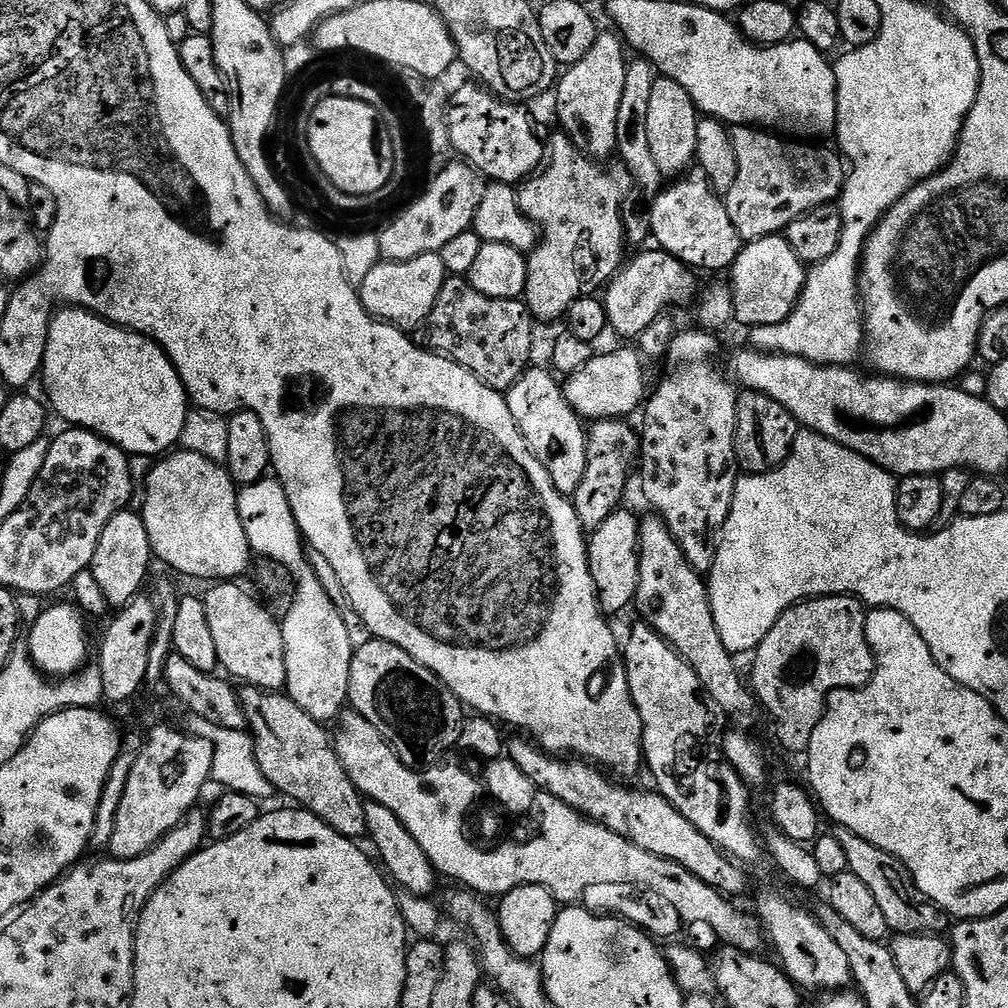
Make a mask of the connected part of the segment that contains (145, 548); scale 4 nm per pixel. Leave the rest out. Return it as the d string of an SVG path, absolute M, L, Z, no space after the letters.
M133 510L114 514L106 530L102 530L102 538L98 538L98 550L94 550L90 569L102 594L106 594L109 609L122 609L136 596L141 595L143 588L140 587L148 580L148 567L151 564L154 564L154 557L143 515Z

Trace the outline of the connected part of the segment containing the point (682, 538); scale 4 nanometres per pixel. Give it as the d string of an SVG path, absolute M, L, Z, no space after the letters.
M695 330L696 332L677 331L676 337L673 338L672 347L669 349L666 360L672 363L672 369L664 376L664 381L660 385L651 389L650 395L647 397L646 403L643 405L644 412L644 432L640 436L640 455L638 457L638 472L640 468L640 488L644 491L646 499L652 503L651 511L664 521L664 525L670 530L670 534L674 538L674 542L678 542L678 546L682 550L682 554L686 558L686 562L690 562L690 566L695 572L707 574L711 572L714 566L714 558L718 554L718 546L722 538L722 530L726 526L726 518L730 514L730 506L734 502L734 490L738 479L738 465L736 462L736 397L738 388L735 383L715 364L712 359L716 356L720 344L715 335L703 330Z

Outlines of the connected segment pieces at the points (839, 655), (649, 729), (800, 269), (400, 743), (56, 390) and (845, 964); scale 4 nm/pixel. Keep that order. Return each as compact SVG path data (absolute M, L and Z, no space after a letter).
M818 596L815 600L802 600L795 604L793 608L786 609L778 618L778 622L774 622L774 626L770 630L770 634L766 634L766 638L756 647L752 664L752 684L750 680L750 688L754 693L759 707L765 708L772 715L772 720L776 723L776 736L780 739L780 744L788 752L807 753L810 746L810 738L814 734L814 726L818 726L818 722L824 713L824 706L828 703L828 695L839 688L863 688L865 684L870 682L870 678L876 673L876 659L870 650L870 646L866 642L866 630L864 629L864 618L866 608L861 601L855 596Z
M637 622L628 636L628 641L622 644L623 667L628 673L628 685L632 700L636 703L636 709L640 720L644 723L644 742L642 745L642 760L652 771L656 779L655 791L659 792L710 842L717 844L727 856L745 865L756 864L760 859L765 859L766 848L756 837L754 829L748 825L748 791L749 785L736 772L736 767L729 762L724 754L725 729L720 729L722 713L716 707L714 698L706 694L702 682L698 682L698 674L689 664L662 639L650 625Z
M783 235L763 236L743 245L730 269L730 287L734 302L735 323L745 324L748 330L758 326L781 324L796 309L804 289L806 265L790 250Z
M375 638L352 653L348 704L382 734L407 768L417 770L433 767L459 745L466 719L460 699L429 668L414 662L406 650Z
M64 306L53 315L46 338L43 380L44 388L48 391L47 403L55 415L57 412L65 420L65 425L96 432L111 444L118 445L129 457L160 458L171 453L180 443L182 426L186 426L190 411L190 401L178 370L155 340L111 324L95 312Z
M764 892L756 900L755 915L766 929L767 939L776 947L780 955L779 967L783 968L792 983L801 989L821 988L824 994L836 994L852 984L852 971L846 954L838 947L838 942L826 934L819 919L804 908L799 908L792 900L787 900L780 892Z

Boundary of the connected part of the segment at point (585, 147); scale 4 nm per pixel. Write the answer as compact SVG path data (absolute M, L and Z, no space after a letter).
M601 31L586 58L567 65L565 72L568 73L559 77L554 88L559 127L580 151L593 158L611 157L616 151L618 106L622 89L626 86L626 70L629 66L629 61L624 60L624 52L626 45L615 31Z

